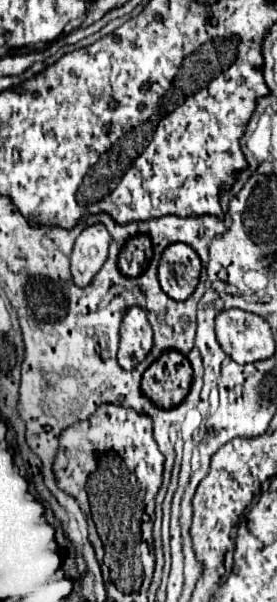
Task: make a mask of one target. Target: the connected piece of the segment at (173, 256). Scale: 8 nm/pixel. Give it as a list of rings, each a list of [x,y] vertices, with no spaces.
[[[185,243],[169,245],[159,263],[159,281],[163,291],[177,301],[185,301],[197,287],[201,273],[201,259]]]

